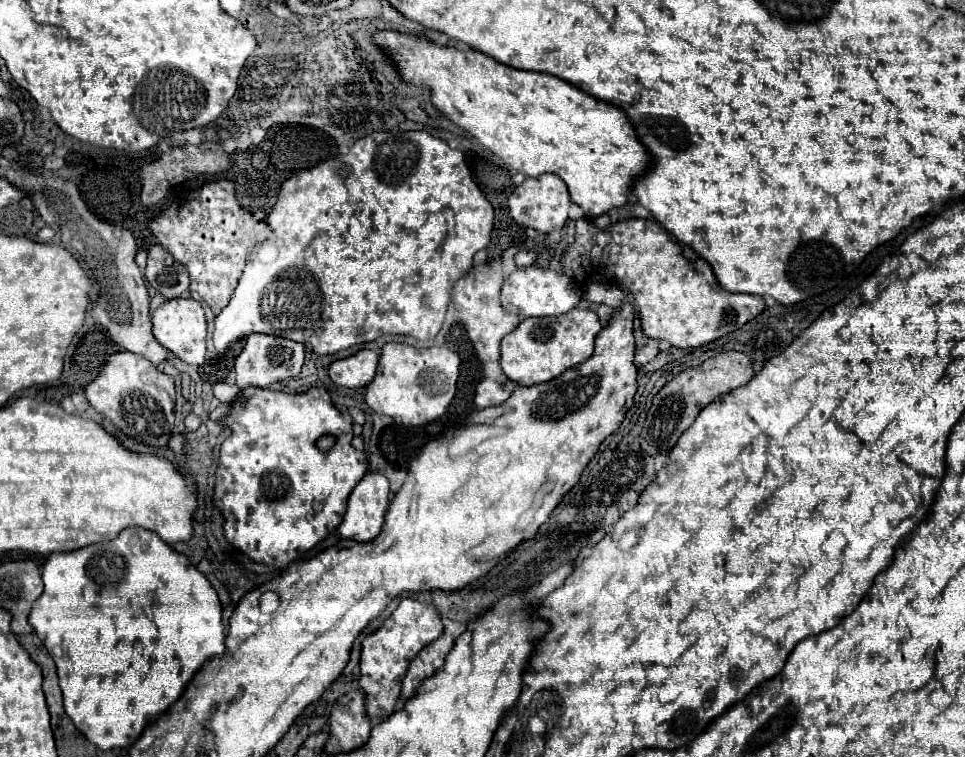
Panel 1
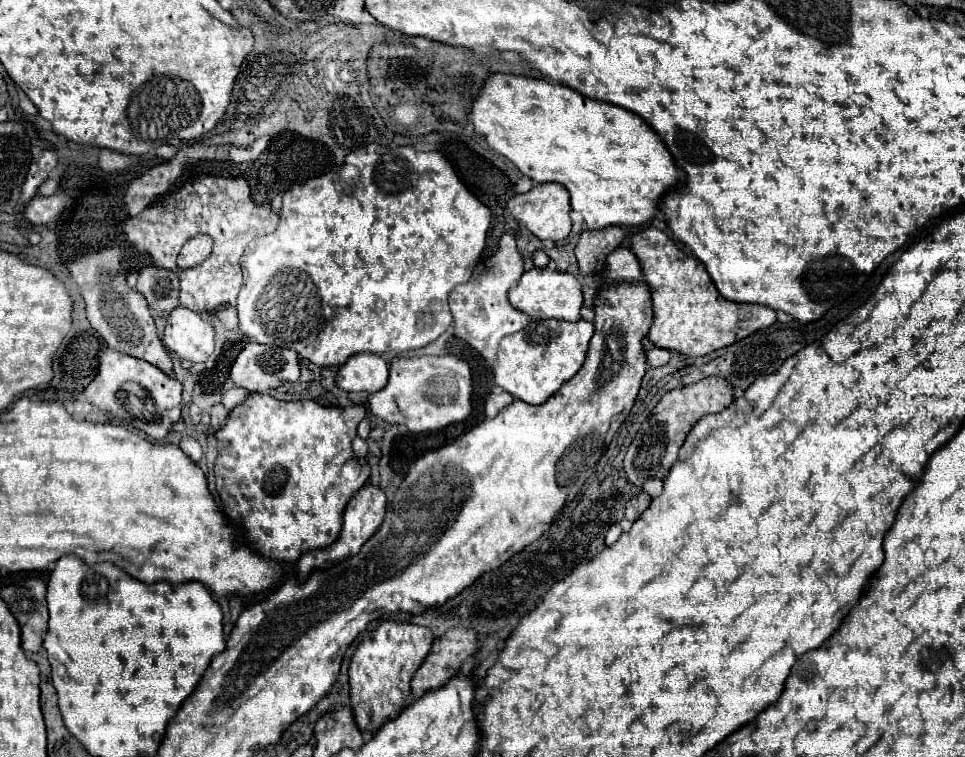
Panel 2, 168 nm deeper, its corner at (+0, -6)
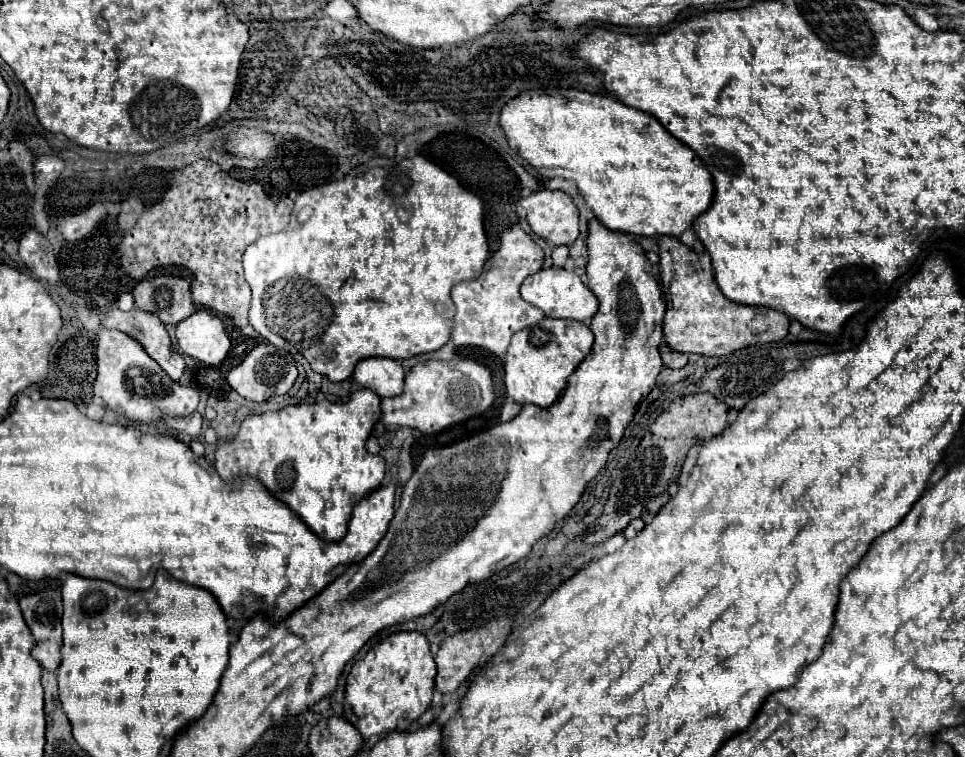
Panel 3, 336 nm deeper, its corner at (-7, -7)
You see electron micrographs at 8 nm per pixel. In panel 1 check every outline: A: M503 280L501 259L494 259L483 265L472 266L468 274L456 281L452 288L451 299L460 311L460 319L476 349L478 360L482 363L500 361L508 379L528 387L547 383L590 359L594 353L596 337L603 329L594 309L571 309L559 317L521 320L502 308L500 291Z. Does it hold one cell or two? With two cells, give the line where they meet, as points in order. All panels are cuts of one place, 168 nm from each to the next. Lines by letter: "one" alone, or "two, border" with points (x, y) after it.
A: two, border (521, 320), (500, 341), (500, 360)

